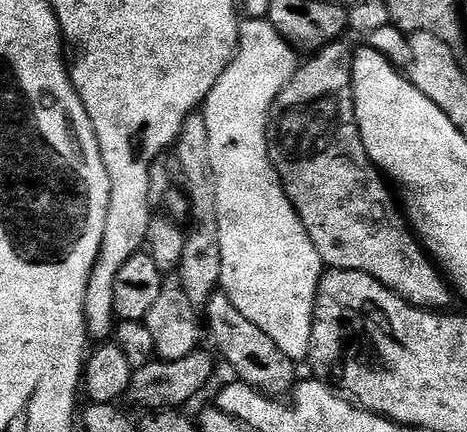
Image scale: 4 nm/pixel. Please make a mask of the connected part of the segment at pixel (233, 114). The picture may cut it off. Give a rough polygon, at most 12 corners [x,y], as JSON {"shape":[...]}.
{"shape":[[267,19],[202,112],[220,289],[293,363],[326,272],[268,154],[298,53]]}

